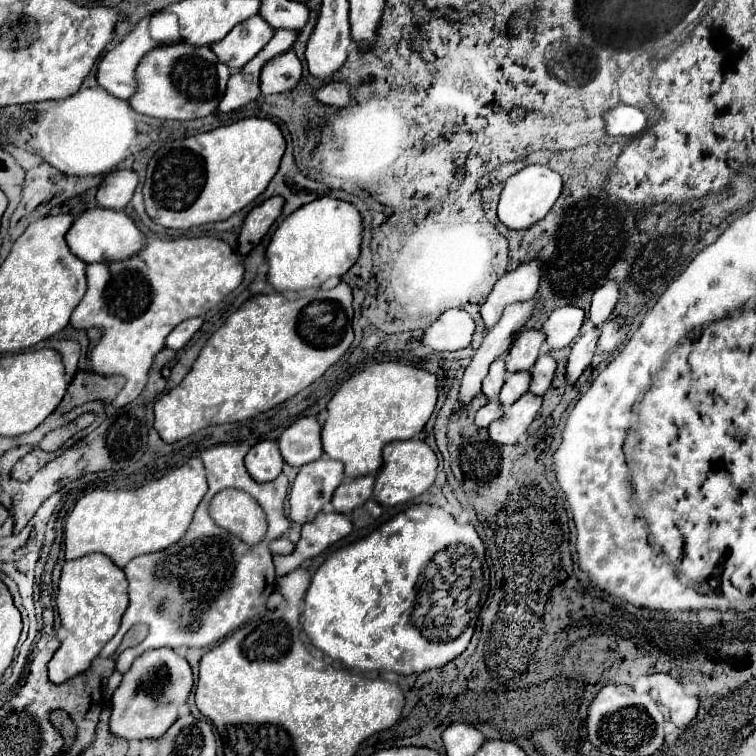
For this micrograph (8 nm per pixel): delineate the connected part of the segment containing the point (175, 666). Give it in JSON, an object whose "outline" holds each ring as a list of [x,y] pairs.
{"outline":[[[159,648],[143,652],[111,696],[111,732],[125,740],[159,738],[177,720],[179,708],[187,702],[193,688],[193,674],[189,662],[173,648]]]}

